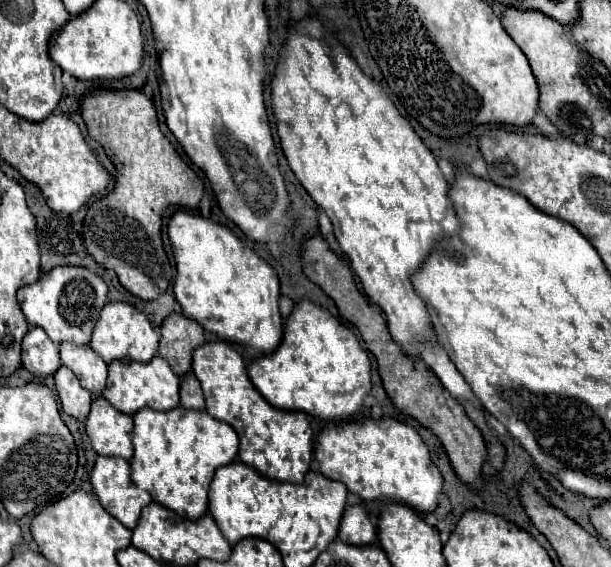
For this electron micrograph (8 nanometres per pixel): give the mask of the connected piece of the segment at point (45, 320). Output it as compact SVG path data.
M60 265L40 273L38 281L18 289L18 301L30 325L38 325L54 343L70 341L74 345L88 345L94 323L106 303L106 283L86 267Z

